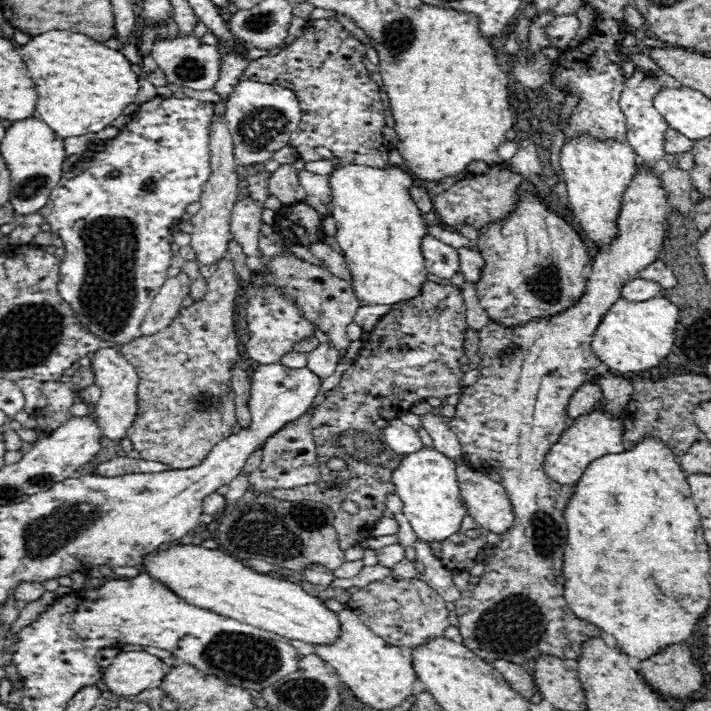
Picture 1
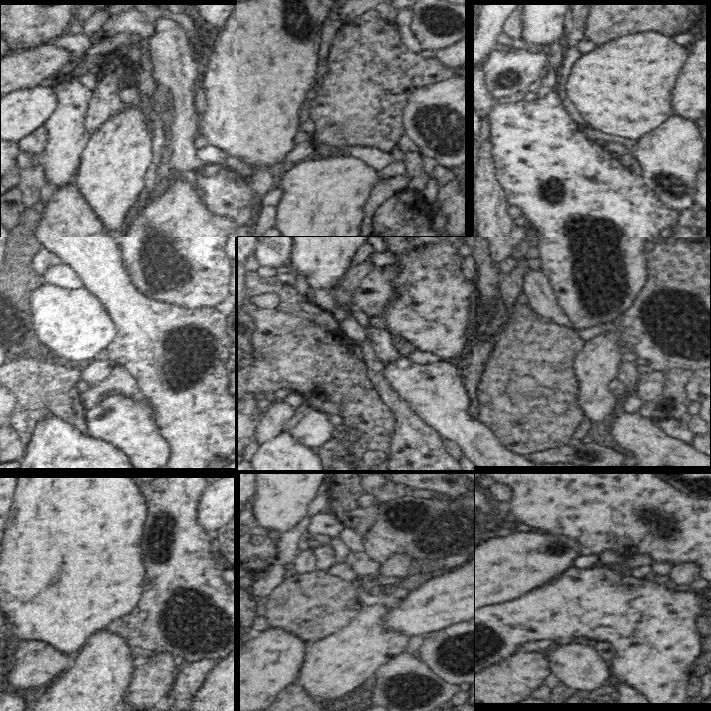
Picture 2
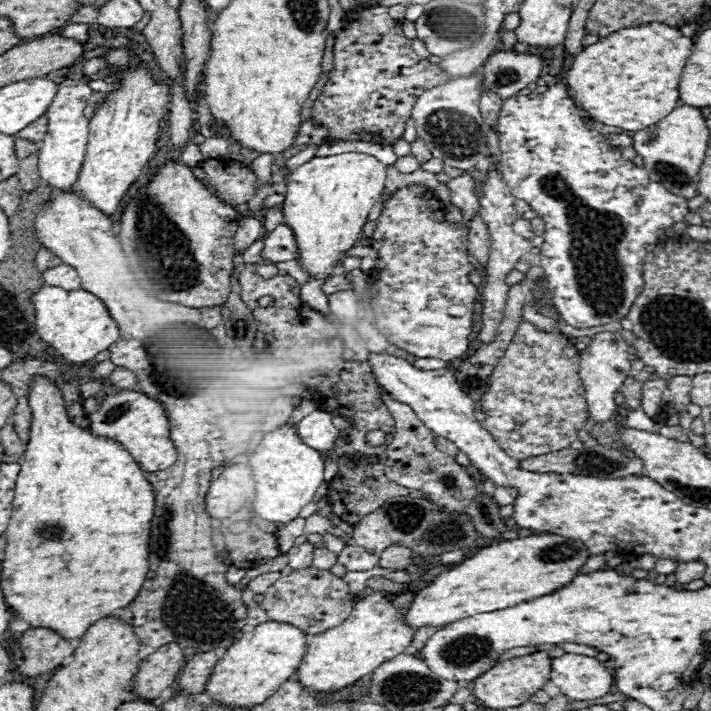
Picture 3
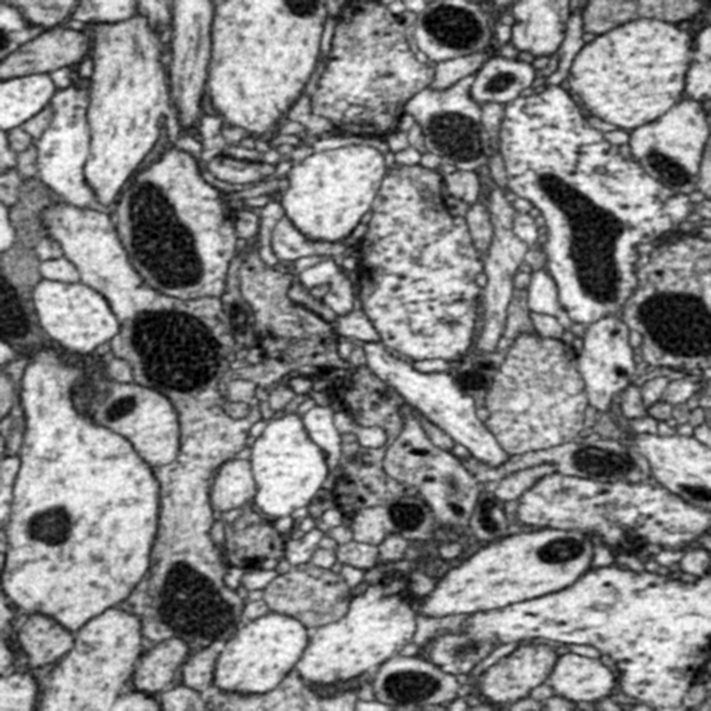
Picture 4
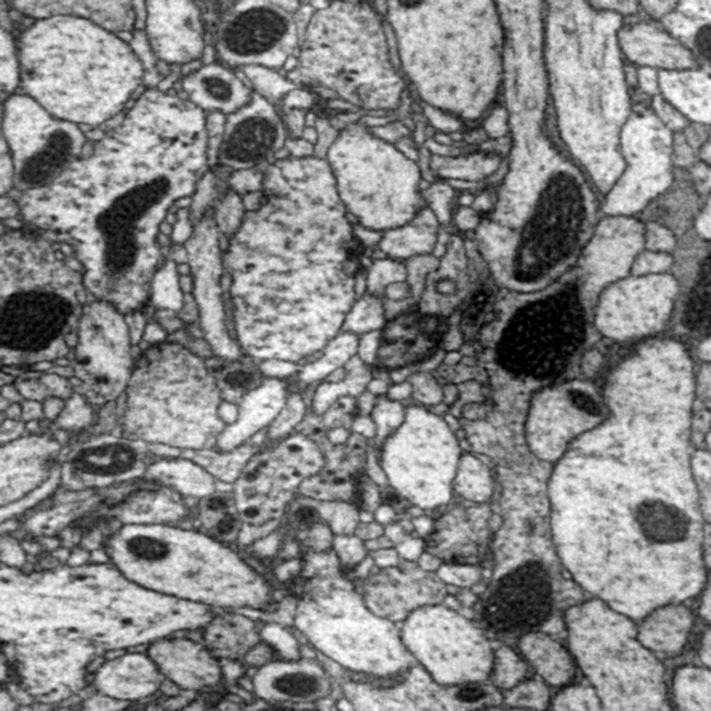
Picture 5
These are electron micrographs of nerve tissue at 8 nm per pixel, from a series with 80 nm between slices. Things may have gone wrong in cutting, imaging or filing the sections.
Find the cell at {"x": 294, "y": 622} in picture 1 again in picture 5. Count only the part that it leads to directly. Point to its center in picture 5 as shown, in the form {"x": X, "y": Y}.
{"x": 182, "y": 563}

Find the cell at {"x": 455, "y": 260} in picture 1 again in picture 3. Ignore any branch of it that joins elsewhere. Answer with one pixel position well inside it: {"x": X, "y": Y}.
{"x": 279, "y": 247}

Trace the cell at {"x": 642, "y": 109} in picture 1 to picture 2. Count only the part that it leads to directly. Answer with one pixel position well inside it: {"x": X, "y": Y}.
{"x": 66, "y": 138}

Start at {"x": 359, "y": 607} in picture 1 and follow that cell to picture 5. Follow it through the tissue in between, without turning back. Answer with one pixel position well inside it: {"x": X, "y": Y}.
{"x": 393, "y": 593}

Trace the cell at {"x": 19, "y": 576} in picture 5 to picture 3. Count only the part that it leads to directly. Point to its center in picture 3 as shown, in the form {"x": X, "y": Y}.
{"x": 654, "y": 633}

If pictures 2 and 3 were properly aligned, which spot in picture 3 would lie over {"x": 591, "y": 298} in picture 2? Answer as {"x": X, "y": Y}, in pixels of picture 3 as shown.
{"x": 593, "y": 307}

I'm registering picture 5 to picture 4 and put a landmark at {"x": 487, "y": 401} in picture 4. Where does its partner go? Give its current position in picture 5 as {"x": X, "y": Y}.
{"x": 223, "y": 401}

